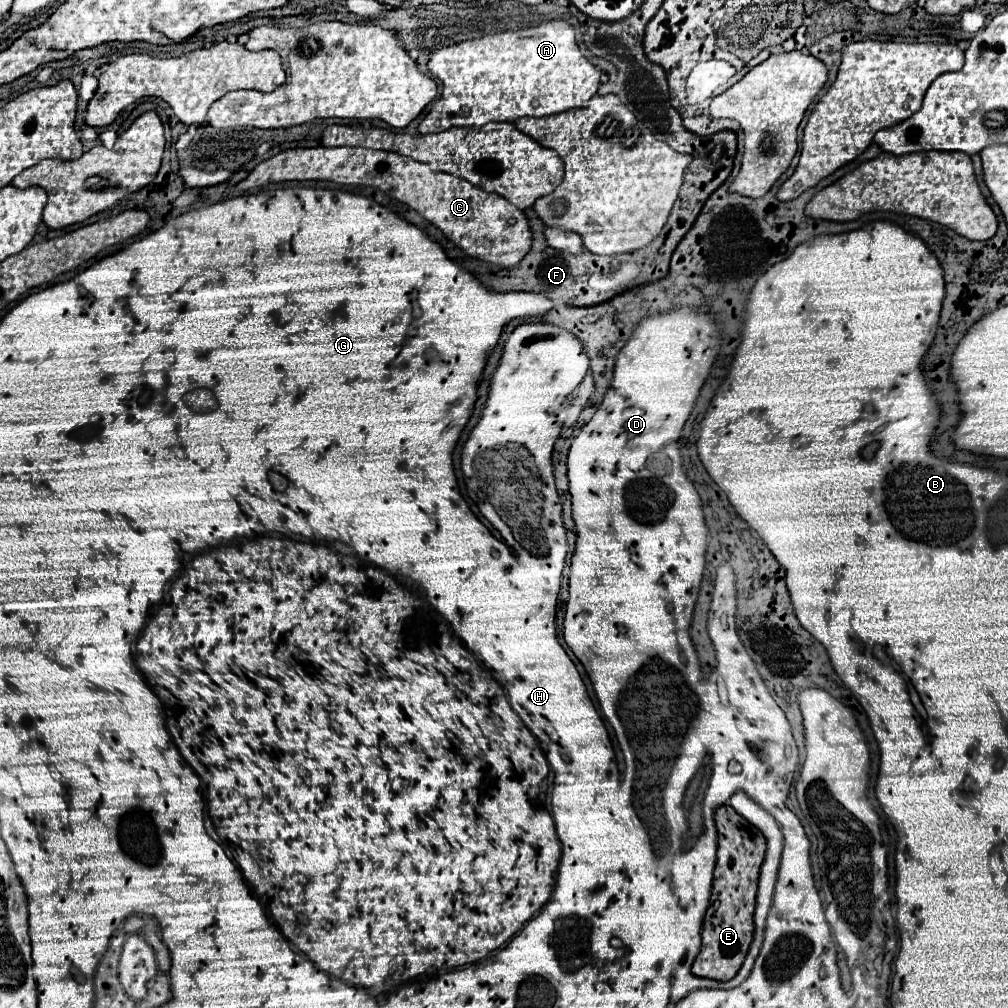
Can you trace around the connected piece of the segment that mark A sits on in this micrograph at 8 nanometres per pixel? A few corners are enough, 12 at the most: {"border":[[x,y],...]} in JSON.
{"border":[[567,22],[437,50],[421,134],[587,106]]}

